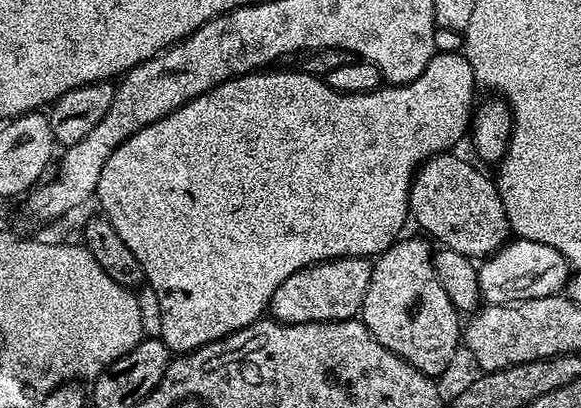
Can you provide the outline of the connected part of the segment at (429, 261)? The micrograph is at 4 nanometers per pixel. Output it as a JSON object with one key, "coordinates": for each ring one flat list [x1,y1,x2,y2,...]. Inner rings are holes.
{"coordinates":[[407,237,395,242,374,258,369,279,369,291,365,291,361,320,363,326,391,353,395,353,405,363,417,367,425,376,439,379,439,376,451,365,455,352,461,349,461,314,454,303,445,295,441,283,437,283,433,245,430,240,419,237]]}

